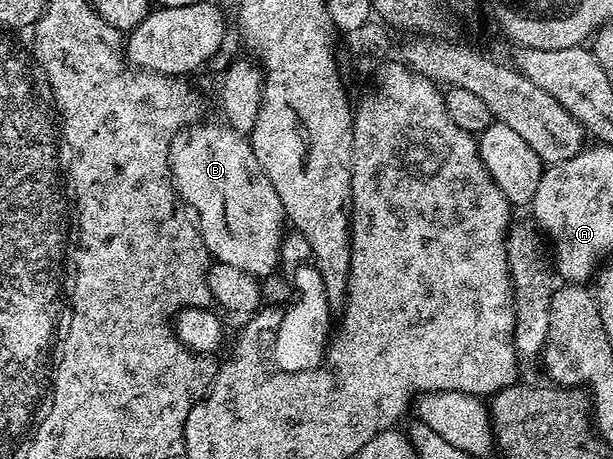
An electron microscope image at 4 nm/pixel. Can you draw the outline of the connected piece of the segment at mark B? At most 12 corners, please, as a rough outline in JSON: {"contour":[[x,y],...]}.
{"contour":[[226,123],[171,143],[175,192],[218,264],[281,265],[281,199]]}

